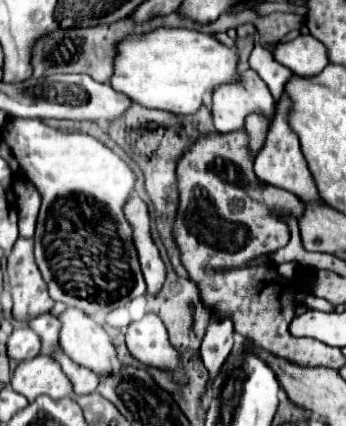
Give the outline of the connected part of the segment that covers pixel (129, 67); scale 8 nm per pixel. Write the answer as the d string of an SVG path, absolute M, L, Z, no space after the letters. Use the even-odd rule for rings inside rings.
M155 29L155 33L143 37L123 37L115 45L115 51L111 87L143 107L171 111L175 115L195 113L207 89L213 93L221 83L235 81L239 73L237 53L221 45L213 35L195 29Z

